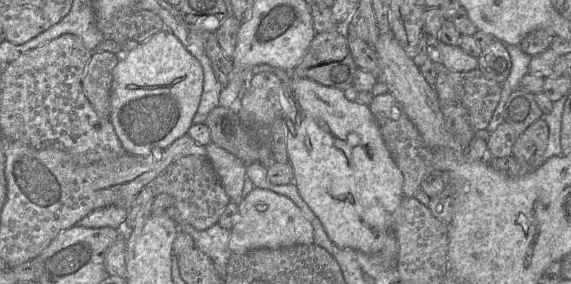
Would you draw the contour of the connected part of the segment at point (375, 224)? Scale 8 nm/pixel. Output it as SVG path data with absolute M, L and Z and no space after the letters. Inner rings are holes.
M288 75L282 84L280 104L287 127L287 153L294 172L293 183L299 195L338 247L359 250L368 255L393 254L396 259L398 242L394 233L394 221L404 197L403 175L385 145L369 106L349 101L342 90L310 79Z

